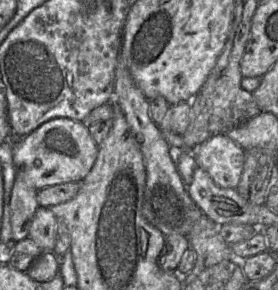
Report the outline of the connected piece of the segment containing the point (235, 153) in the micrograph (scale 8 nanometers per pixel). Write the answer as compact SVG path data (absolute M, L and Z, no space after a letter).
M217 134L193 150L197 166L205 170L213 181L222 188L236 188L242 176L245 151L227 134Z

